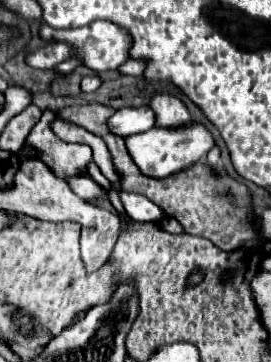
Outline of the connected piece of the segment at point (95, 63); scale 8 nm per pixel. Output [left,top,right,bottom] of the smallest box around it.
[40,20,134,76]

